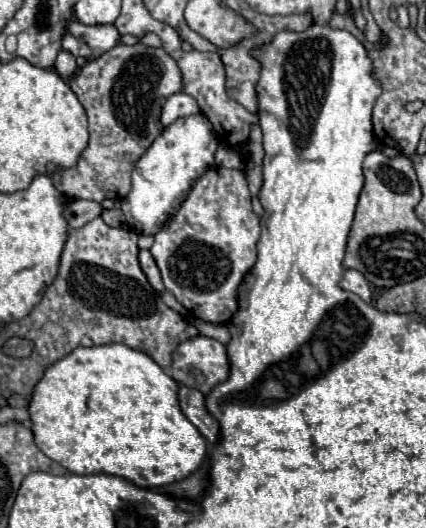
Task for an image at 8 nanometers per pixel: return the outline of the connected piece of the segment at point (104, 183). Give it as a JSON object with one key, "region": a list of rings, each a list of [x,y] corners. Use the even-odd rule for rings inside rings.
{"region":[[[143,44],[115,46],[91,58],[81,72],[69,80],[69,86],[87,110],[89,146],[79,156],[75,168],[55,170],[51,180],[61,194],[73,200],[121,200],[131,190],[131,170],[135,162],[161,132],[161,106],[171,94],[181,92],[177,62],[163,48],[145,48]],[[145,58],[149,58],[151,64],[145,64]]]}

